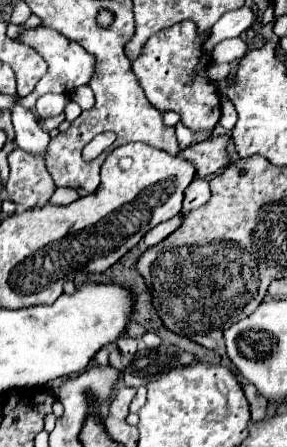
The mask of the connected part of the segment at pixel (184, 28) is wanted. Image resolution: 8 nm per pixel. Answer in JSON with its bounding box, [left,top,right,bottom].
[131,19,221,131]

